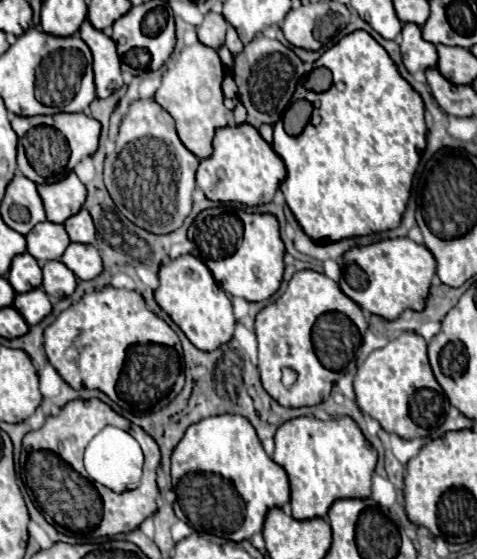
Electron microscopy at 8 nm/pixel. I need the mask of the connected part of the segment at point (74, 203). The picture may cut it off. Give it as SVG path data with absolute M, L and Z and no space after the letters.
M68 172L68 176L56 184L38 184L38 192L44 202L46 218L56 224L64 224L66 218L74 216L86 200L86 186L74 172Z

